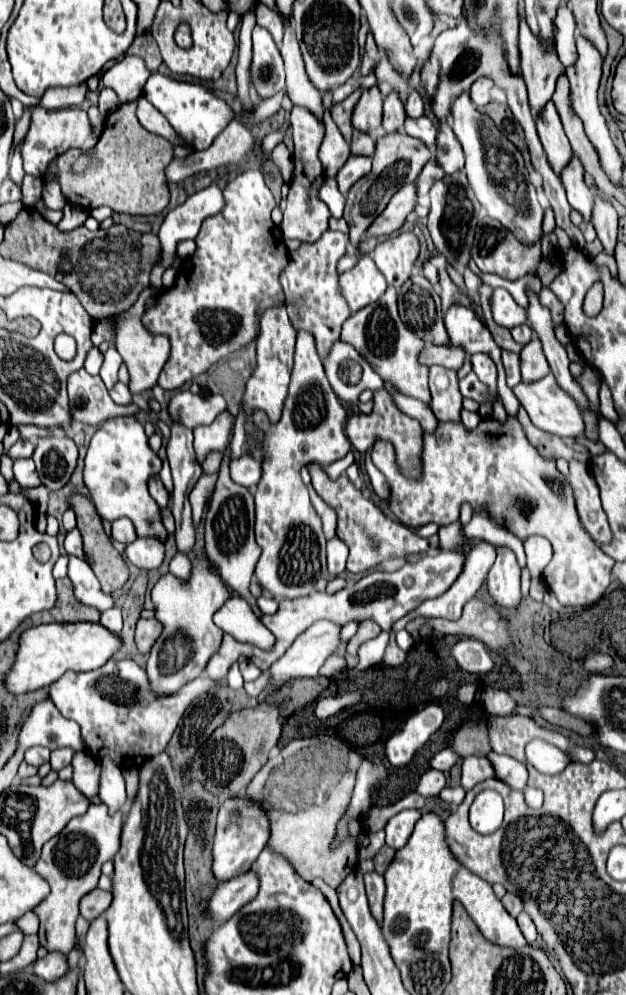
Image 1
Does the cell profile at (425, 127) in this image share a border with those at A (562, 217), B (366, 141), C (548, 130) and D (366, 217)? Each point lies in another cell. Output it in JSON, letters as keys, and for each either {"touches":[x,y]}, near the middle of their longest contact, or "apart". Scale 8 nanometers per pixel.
{"A":{"touches":[436,141]},"B":"apart","C":"apart","D":{"touches":[418,139]}}

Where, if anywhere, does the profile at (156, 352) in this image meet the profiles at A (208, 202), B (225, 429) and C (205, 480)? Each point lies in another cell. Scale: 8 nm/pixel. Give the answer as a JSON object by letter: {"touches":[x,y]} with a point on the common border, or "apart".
{"A":{"touches":[154,288]},"B":"apart","C":"apart"}

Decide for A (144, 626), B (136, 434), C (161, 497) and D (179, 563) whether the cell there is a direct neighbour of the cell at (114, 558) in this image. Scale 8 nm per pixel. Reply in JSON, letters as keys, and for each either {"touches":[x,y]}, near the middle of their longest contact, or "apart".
{"A":"apart","B":{"touches":[94,506]},"C":"apart","D":"apart"}

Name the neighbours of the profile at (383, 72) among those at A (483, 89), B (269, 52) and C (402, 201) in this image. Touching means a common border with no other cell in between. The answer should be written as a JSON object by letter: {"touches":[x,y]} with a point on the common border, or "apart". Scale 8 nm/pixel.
{"A":"apart","B":"apart","C":"apart"}

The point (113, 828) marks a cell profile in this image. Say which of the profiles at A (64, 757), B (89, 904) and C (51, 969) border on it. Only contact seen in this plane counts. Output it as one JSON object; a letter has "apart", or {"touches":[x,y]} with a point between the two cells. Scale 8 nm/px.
{"A":"apart","B":{"touches":[82,897]},"C":{"touches":[58,951]}}

